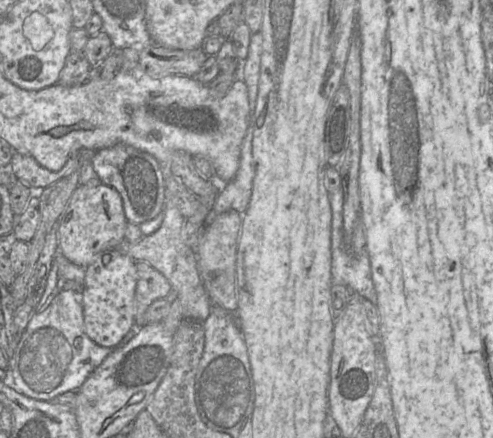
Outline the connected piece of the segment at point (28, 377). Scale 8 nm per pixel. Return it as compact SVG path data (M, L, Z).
M59 251L56 253L41 300L16 346L10 385L30 398L52 401L67 391L78 391L108 355L122 348L136 335L137 328L133 328L112 347L100 346L89 338L83 310L85 268L73 264Z

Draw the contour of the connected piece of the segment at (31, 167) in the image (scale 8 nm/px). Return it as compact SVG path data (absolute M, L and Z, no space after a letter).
M79 151L72 152L60 170L50 171L39 165L33 157L13 152L8 170L14 179L24 182L28 187L46 188L74 171L79 155Z

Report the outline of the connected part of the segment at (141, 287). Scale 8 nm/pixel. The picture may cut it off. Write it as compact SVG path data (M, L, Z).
M137 261L136 269L135 326L141 327L145 324L147 308L155 300L166 298L172 286L162 273L146 262Z

